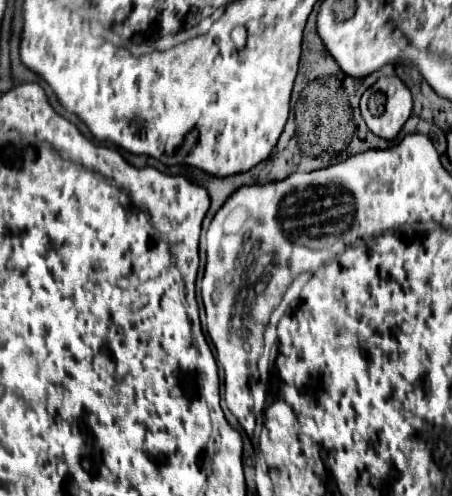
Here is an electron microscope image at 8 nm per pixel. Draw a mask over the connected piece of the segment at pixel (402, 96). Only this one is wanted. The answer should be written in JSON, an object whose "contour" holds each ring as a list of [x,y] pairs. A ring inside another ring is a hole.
{"contour":[[[390,77],[366,89],[360,111],[374,135],[394,139],[412,113],[412,95],[398,77]]]}

